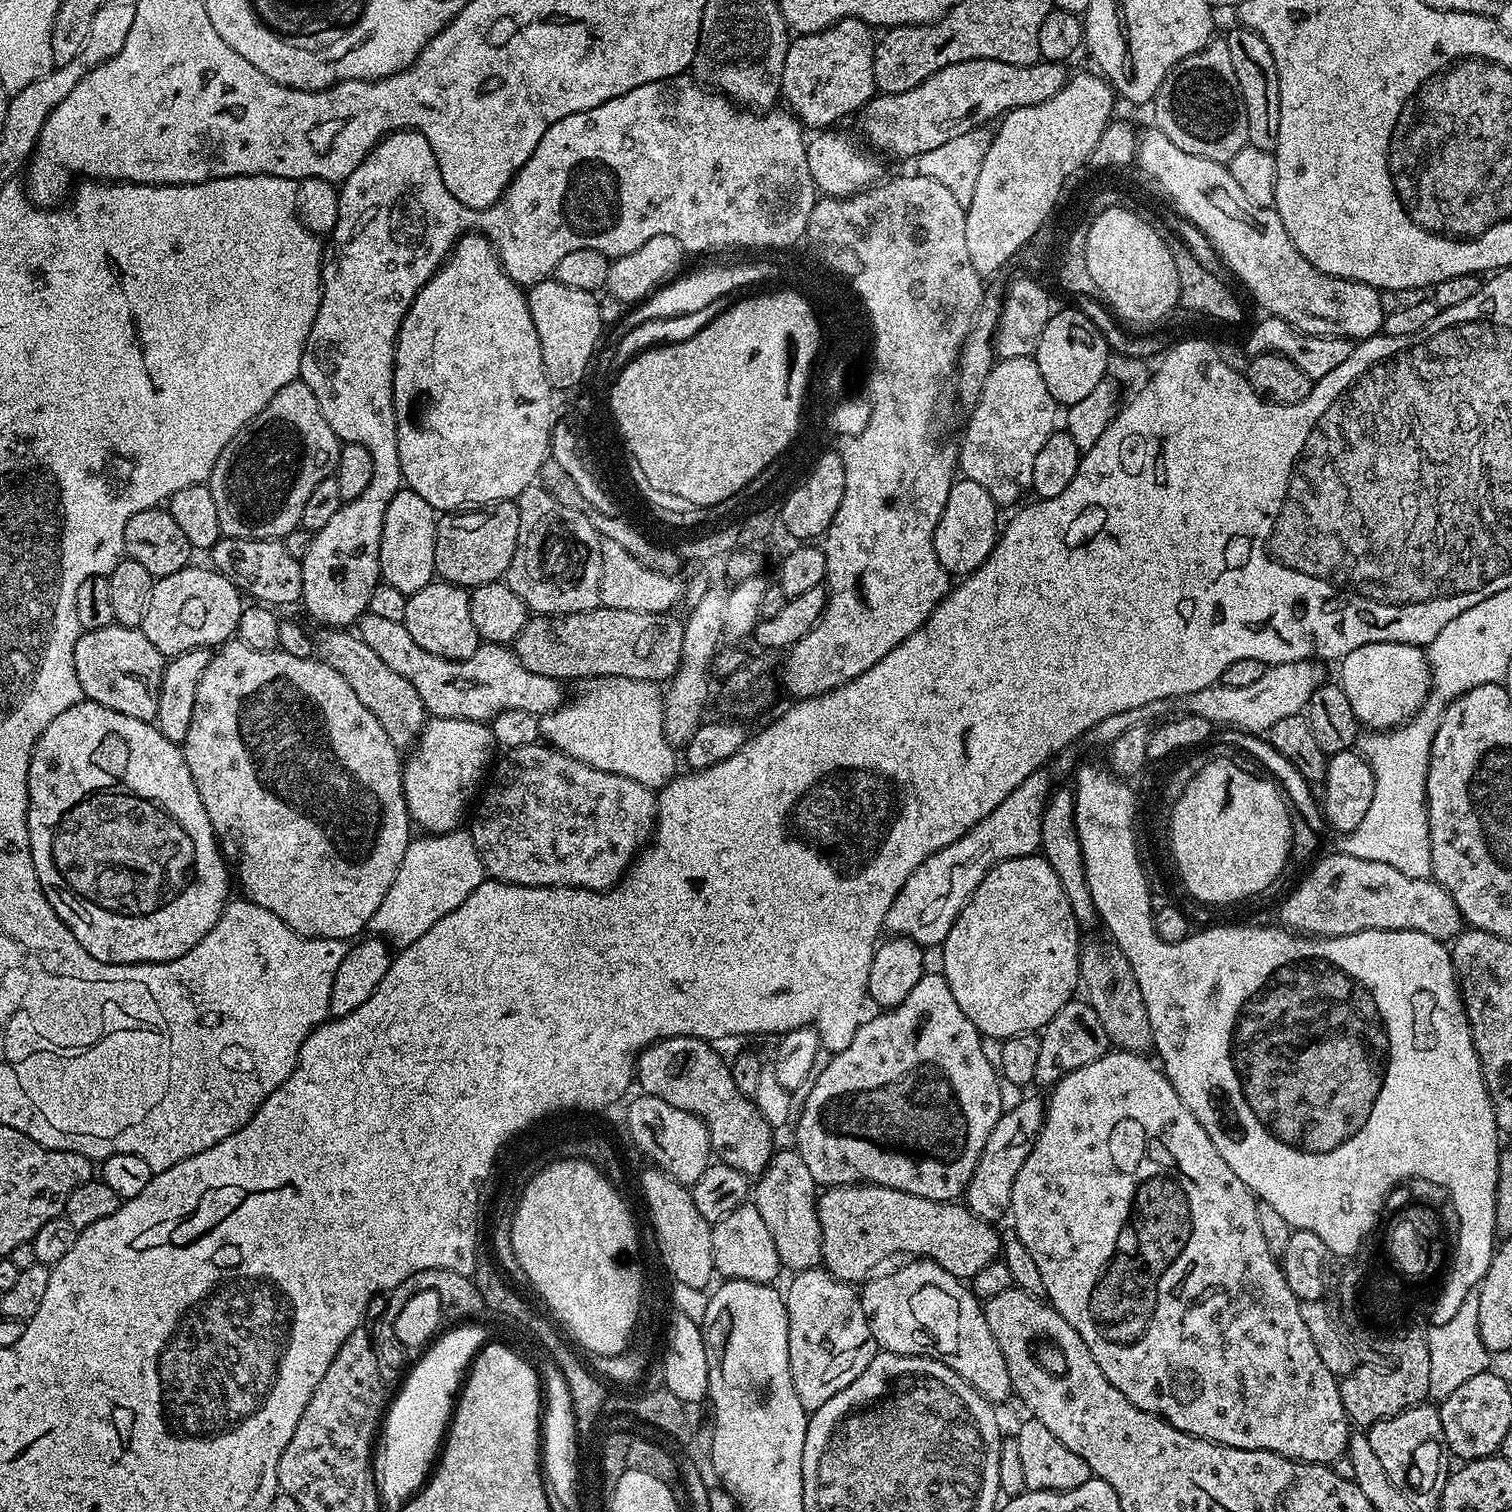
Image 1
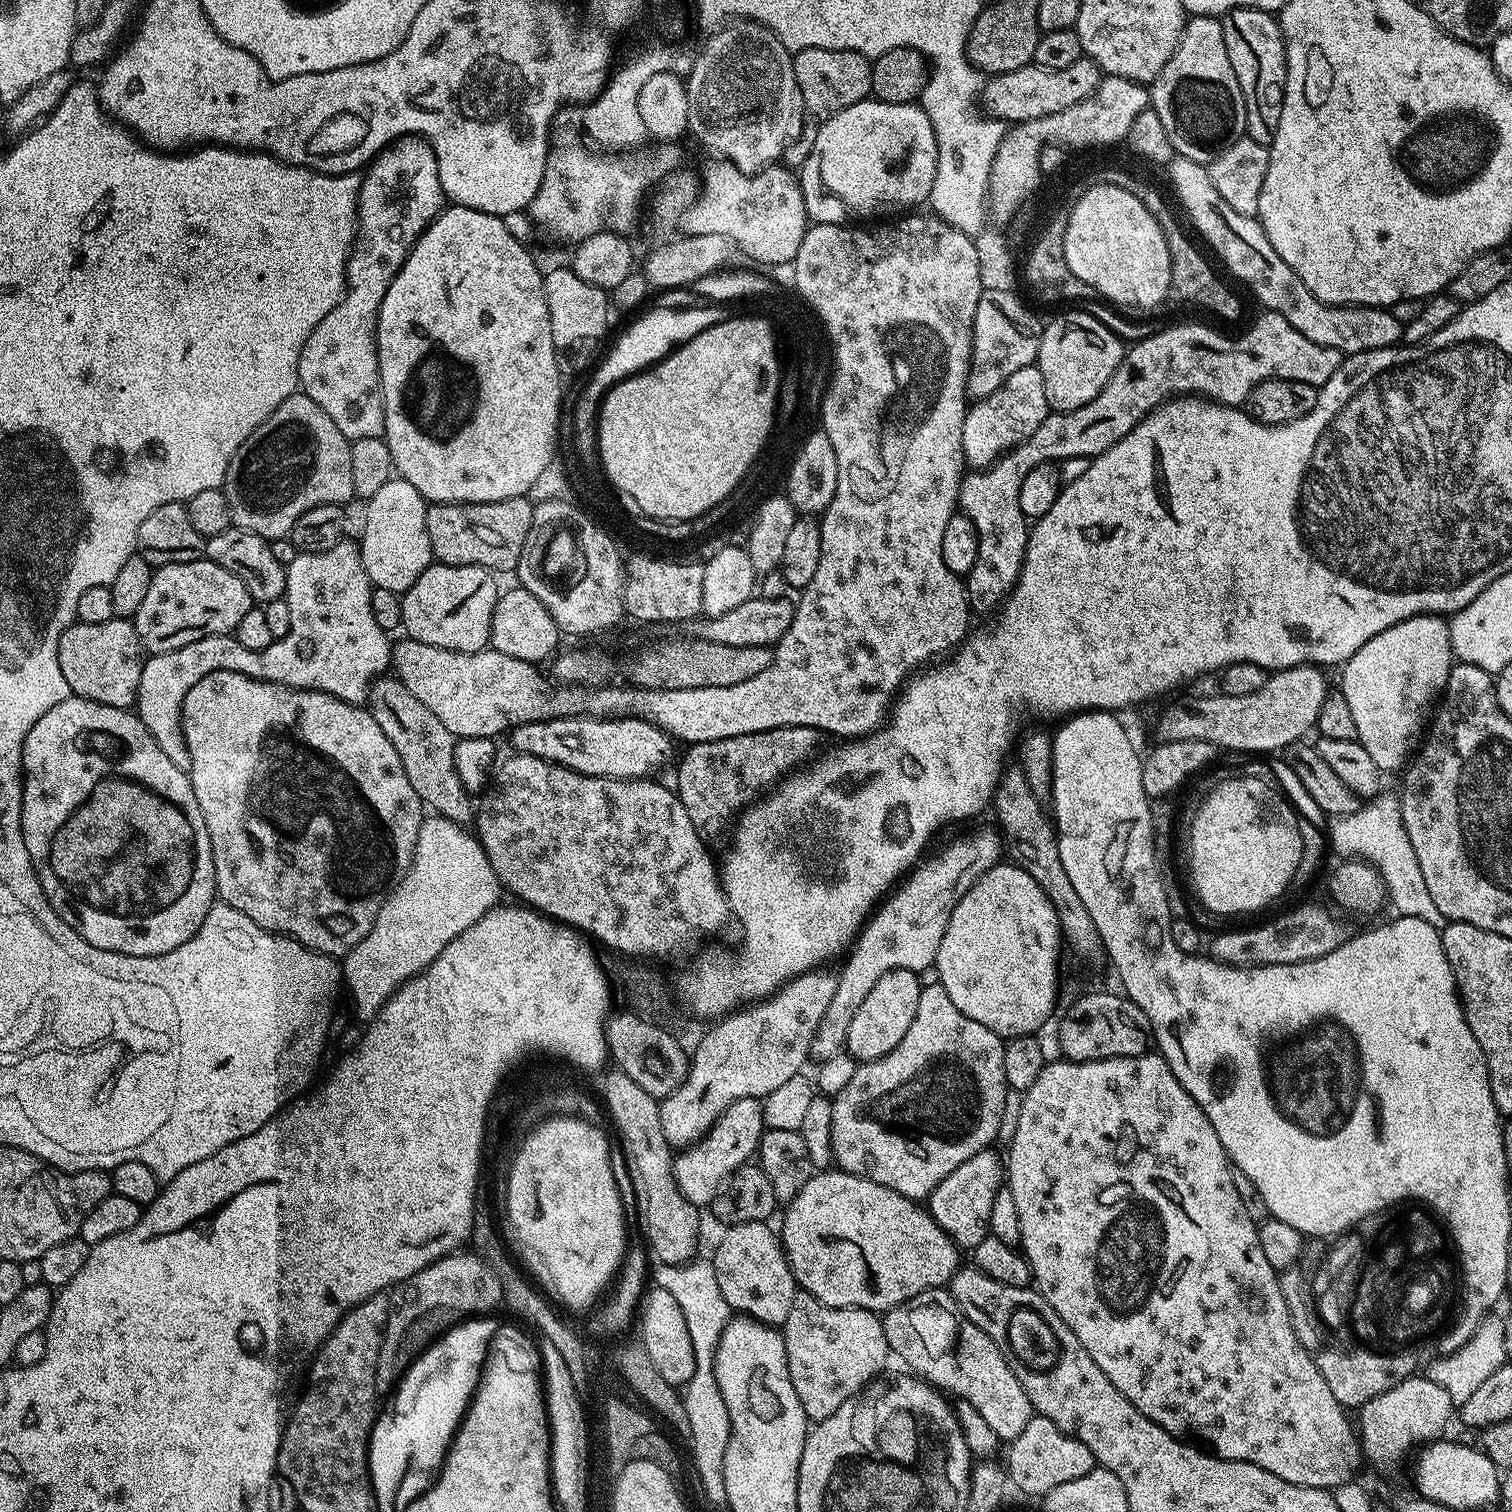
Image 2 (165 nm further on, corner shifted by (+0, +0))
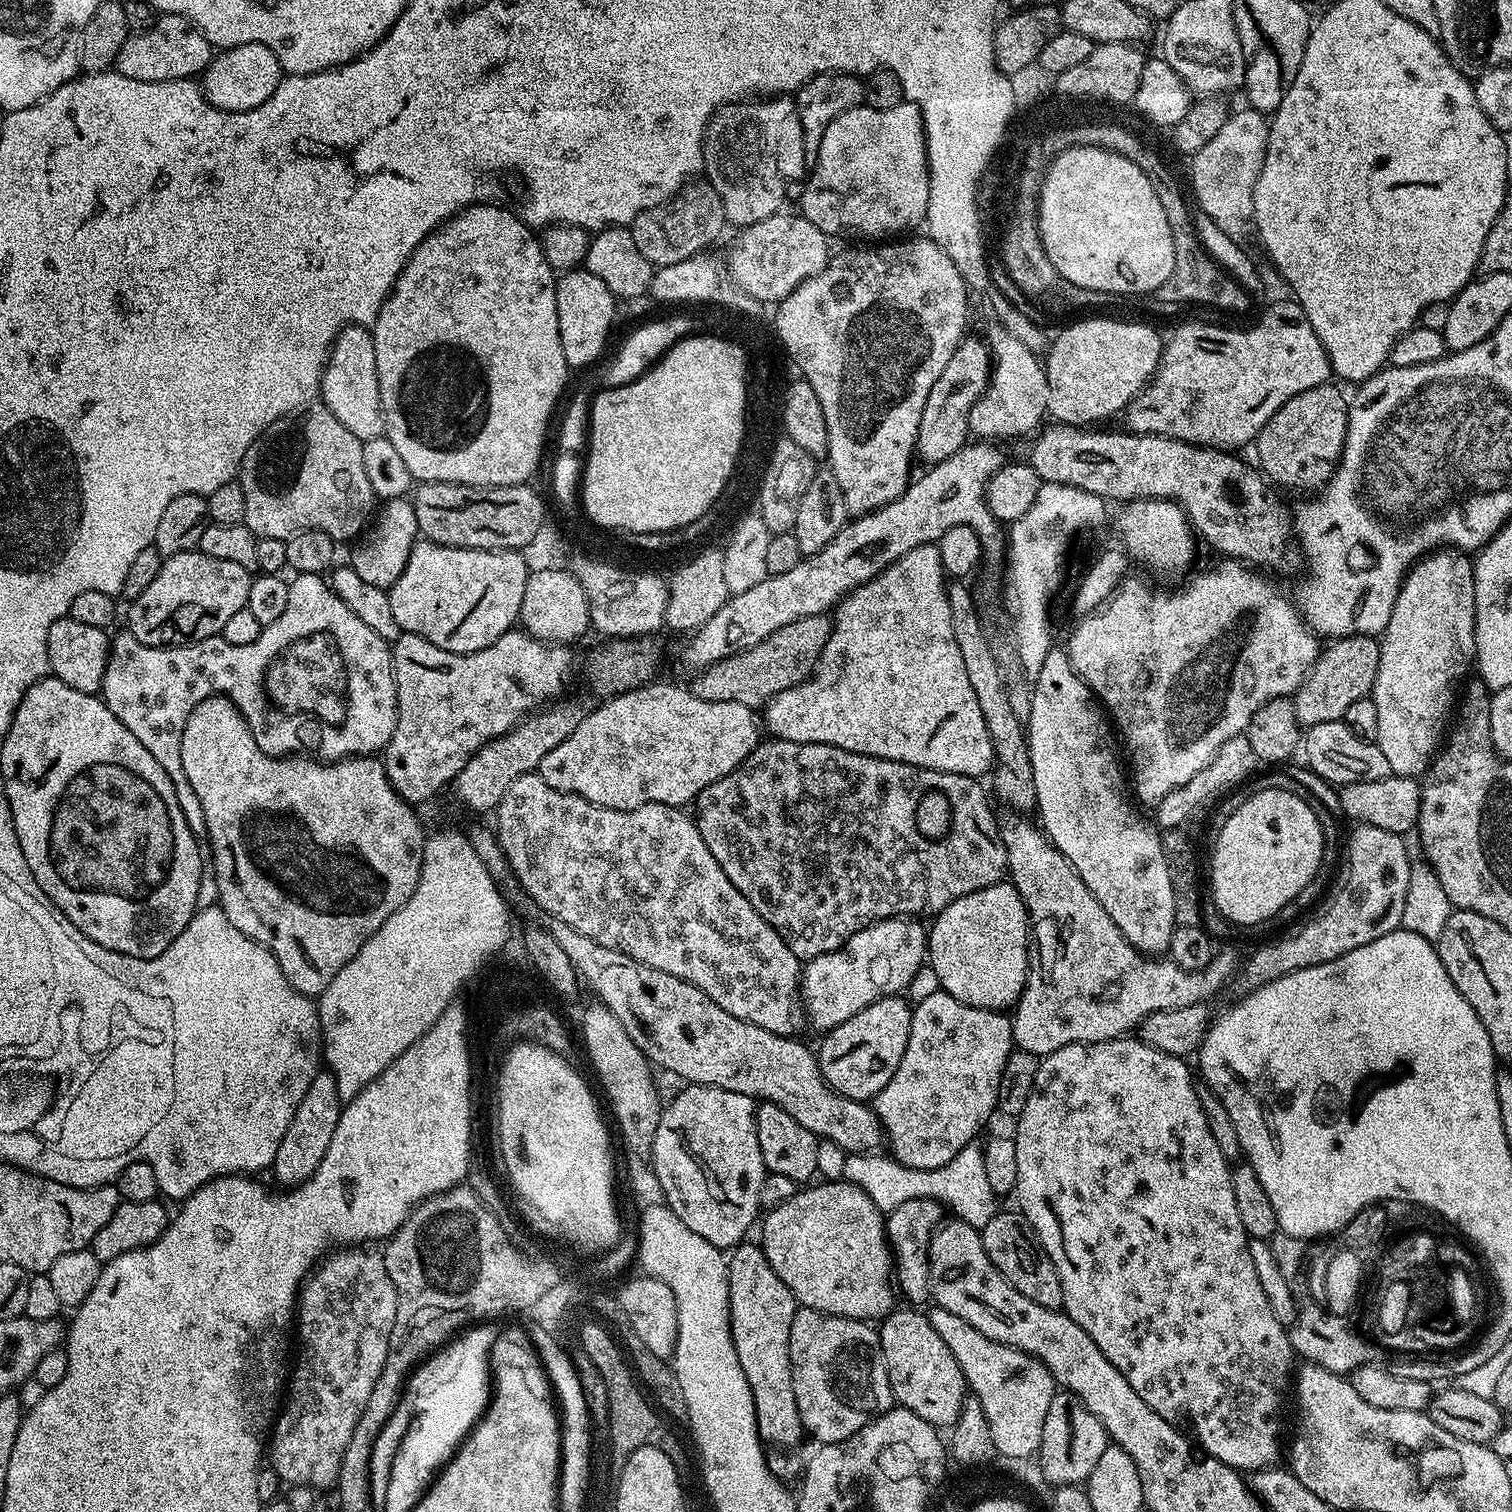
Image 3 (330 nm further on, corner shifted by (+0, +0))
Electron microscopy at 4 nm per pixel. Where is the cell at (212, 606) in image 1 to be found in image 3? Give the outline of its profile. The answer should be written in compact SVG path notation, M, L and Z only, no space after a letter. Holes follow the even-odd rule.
M199 550L174 554L161 563L158 578L150 582L150 587L142 590L137 600L131 601L127 631L137 642L151 648L191 644L197 640L221 635L226 622L234 614L238 614L238 610L247 608L252 582L253 577L245 568L238 566L238 562L222 562L222 558L210 558Z

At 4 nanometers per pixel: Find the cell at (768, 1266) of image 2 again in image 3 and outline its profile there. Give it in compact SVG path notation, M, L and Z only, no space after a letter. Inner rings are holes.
M748 1243L733 1247L727 1257L732 1341L754 1398L756 1429L763 1445L764 1462L777 1479L791 1482L806 1468L799 1456L800 1443L806 1440L806 1433L794 1398L790 1366L790 1322L798 1305L792 1291L770 1266L763 1247L759 1243Z

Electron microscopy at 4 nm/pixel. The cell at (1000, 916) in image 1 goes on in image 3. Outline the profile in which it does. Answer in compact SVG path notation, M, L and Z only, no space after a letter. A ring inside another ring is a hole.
M1001 882L974 890L950 902L933 920L927 933L926 960L932 963L943 991L963 1004L991 1010L1011 1009L1025 995L1030 980L1030 913L1015 884Z

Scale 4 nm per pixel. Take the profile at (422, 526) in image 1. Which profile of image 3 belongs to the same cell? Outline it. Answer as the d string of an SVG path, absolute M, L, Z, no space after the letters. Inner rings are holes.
M411 499L389 500L383 507L381 512L379 509L375 513L370 527L359 537L355 545L357 548L352 552L350 567L356 571L358 578L370 582L370 586L387 590L396 584L407 570L408 560L418 543L420 527L416 521L416 506Z

